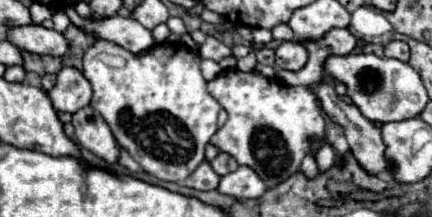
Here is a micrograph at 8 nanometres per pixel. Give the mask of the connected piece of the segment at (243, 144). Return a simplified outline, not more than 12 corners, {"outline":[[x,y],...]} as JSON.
{"outline":[[221,71],[209,141],[267,187],[297,173],[325,121],[311,87]]}

